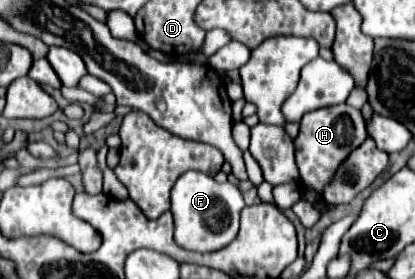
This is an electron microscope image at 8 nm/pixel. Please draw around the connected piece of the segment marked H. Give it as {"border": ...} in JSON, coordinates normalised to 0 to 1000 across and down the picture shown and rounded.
{"border":[[[812,373],[740,401],[725,423],[720,487],[711,495],[711,573],[720,595],[725,652],[773,695],[783,652],[793,652],[798,624],[807,624],[807,595],[817,595],[817,581],[827,581],[827,566],[875,509],[875,495],[884,495],[875,416],[841,373]]]}

